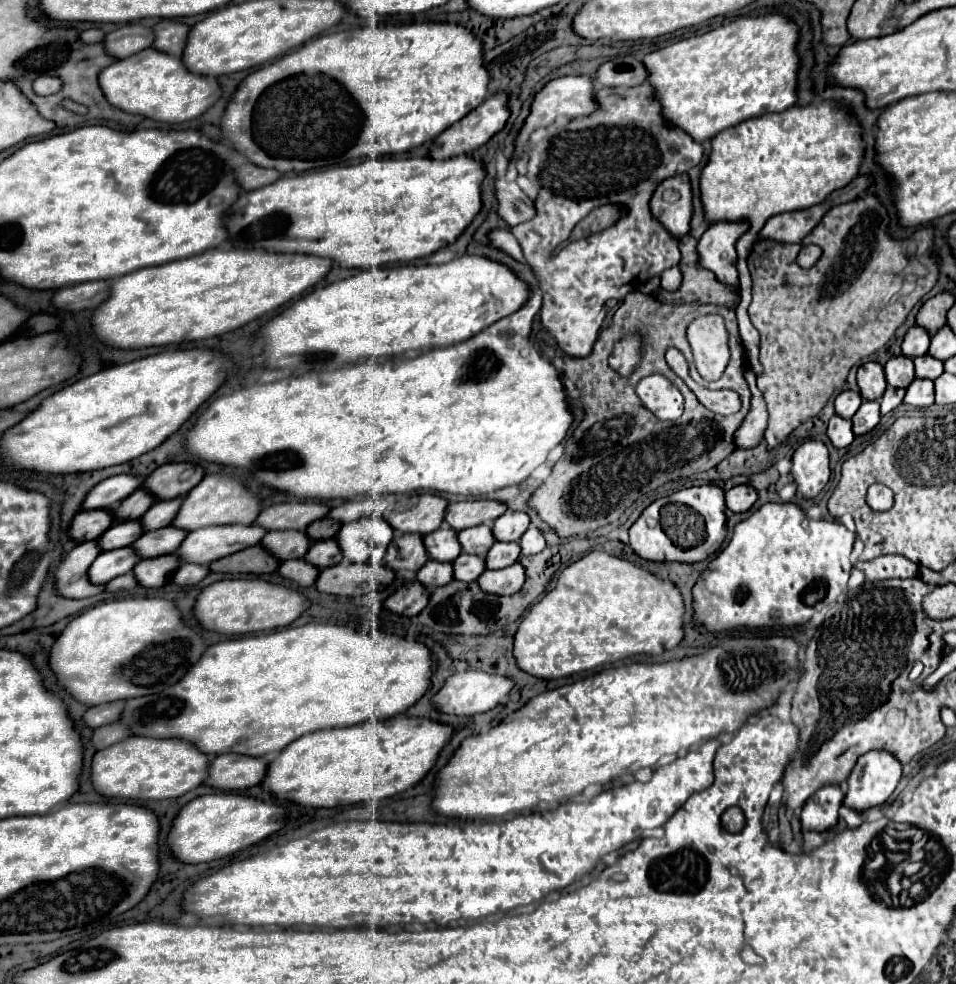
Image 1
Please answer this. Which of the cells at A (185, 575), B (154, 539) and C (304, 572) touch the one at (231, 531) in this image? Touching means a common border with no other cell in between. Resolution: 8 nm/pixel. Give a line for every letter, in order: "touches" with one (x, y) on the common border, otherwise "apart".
A: touches (195, 563)
B: touches (182, 541)
C: apart

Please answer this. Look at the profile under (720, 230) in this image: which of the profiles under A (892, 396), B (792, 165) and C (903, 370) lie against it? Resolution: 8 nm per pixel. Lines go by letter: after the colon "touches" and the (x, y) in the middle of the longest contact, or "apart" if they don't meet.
A: apart
B: touches (736, 241)
C: apart

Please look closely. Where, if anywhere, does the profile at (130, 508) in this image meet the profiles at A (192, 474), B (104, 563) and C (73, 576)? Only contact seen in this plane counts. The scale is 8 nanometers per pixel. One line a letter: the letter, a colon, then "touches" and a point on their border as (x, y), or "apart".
A: touches (150, 492)
B: apart
C: apart

